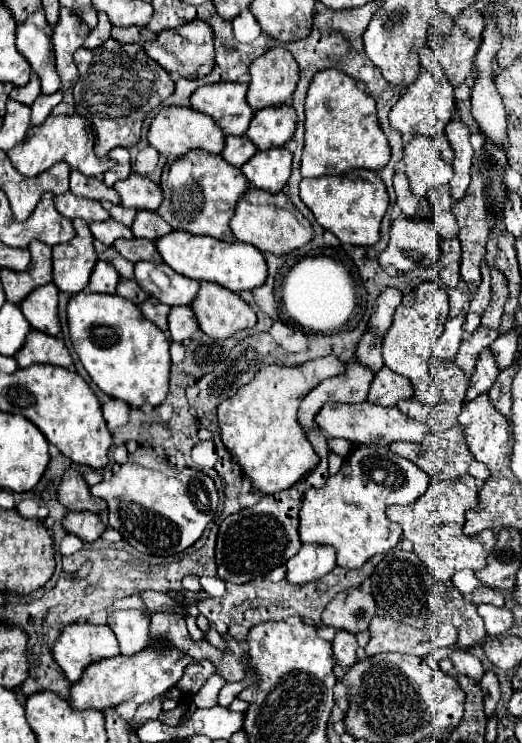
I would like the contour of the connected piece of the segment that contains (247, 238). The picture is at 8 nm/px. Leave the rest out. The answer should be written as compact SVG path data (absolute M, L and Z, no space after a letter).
M250 186L246 194L236 204L236 214L230 220L230 228L240 242L248 242L256 246L260 252L272 254L288 254L304 244L308 244L314 236L310 222L294 208L290 198L284 192L270 194L266 190Z

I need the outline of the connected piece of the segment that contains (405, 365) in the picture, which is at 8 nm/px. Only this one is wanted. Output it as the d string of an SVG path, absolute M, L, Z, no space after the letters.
M420 282L396 308L394 320L390 330L384 336L382 344L382 356L384 364L396 372L406 376L414 386L414 398L424 404L434 404L440 400L440 392L436 384L430 378L428 372L428 360L432 356L432 344L438 340L438 336L444 332L444 322L448 318L448 294L442 286L436 282Z

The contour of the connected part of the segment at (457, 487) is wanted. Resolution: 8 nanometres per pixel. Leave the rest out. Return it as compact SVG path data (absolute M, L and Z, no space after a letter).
M470 474L450 478L450 480L434 480L428 490L408 506L390 506L386 514L390 520L398 522L404 530L404 538L412 540L416 556L430 568L432 576L450 586L450 578L456 570L472 568L478 570L486 562L486 556L494 544L494 530L484 530L480 534L468 536L464 534L464 512L478 502L480 486Z

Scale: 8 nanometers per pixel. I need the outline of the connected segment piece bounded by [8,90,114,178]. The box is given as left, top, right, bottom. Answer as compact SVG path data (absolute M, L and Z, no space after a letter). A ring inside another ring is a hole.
M54 92L54 94L40 94L36 98L36 102L32 104L32 128L26 134L26 140L20 142L18 146L14 146L8 152L8 158L12 162L12 166L22 174L22 176L38 176L44 170L48 170L52 164L64 160L70 164L70 168L80 170L86 176L100 176L106 170L110 170L114 166L114 160L104 156L98 158L94 154L94 134L90 124L78 116L48 116L52 112L52 108L62 100L62 92ZM48 116L48 118L46 118ZM46 118L46 120L44 120ZM40 124L40 126L38 126Z

